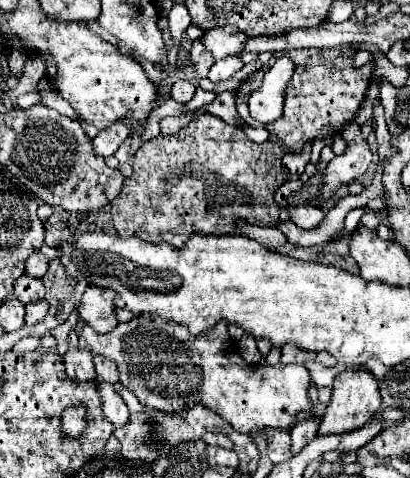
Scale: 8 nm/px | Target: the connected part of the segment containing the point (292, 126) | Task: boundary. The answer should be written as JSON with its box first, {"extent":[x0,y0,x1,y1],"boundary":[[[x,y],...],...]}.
{"extent":[266,47,375,153],"boundary":[[[330,47],[328,51],[320,49],[294,49],[294,51],[280,52],[281,55],[290,55],[296,61],[296,73],[286,91],[284,115],[266,125],[266,129],[282,139],[282,143],[292,151],[300,153],[302,145],[310,139],[332,139],[336,133],[344,129],[346,123],[356,119],[356,113],[366,99],[366,91],[370,87],[375,66],[367,63],[354,69],[354,55],[356,47]]]}

